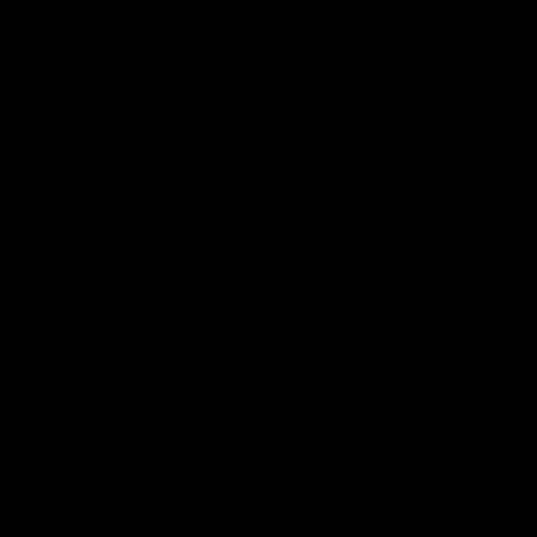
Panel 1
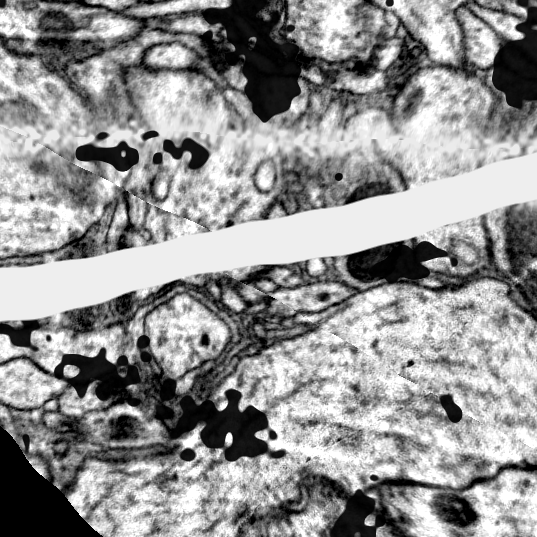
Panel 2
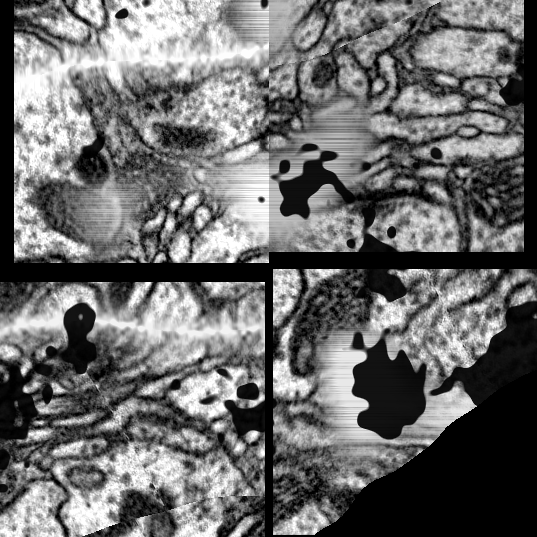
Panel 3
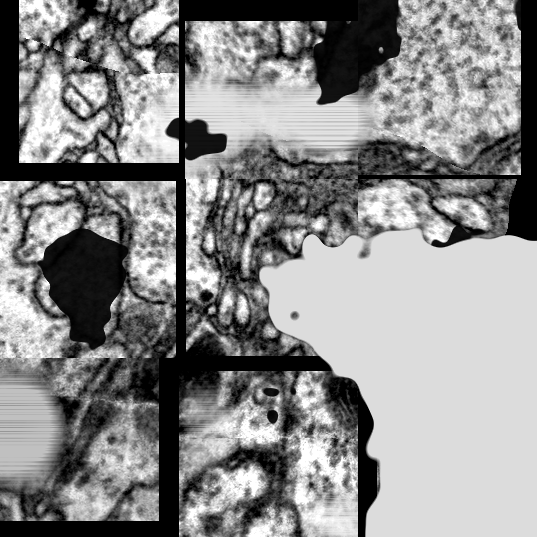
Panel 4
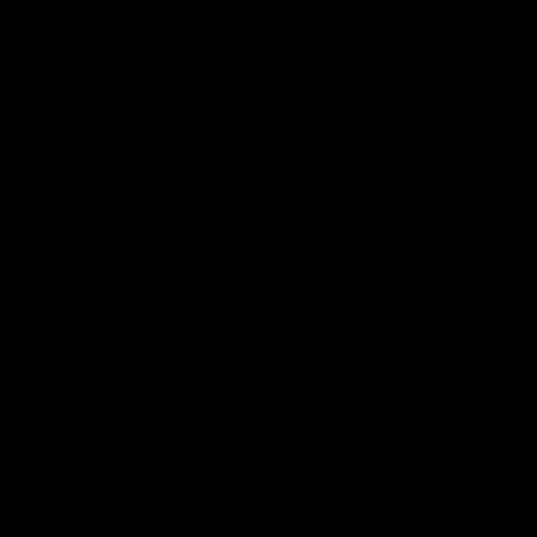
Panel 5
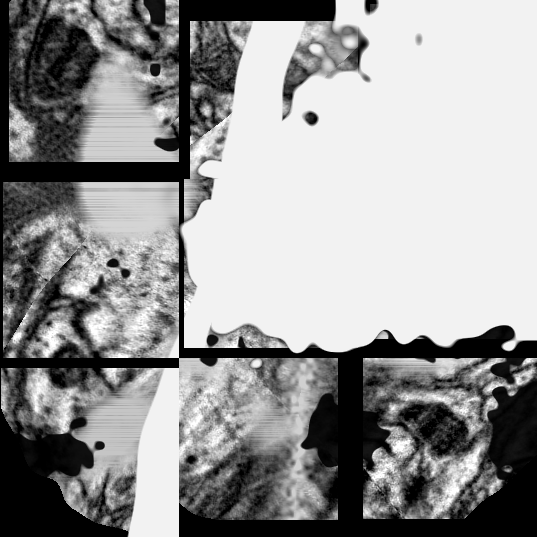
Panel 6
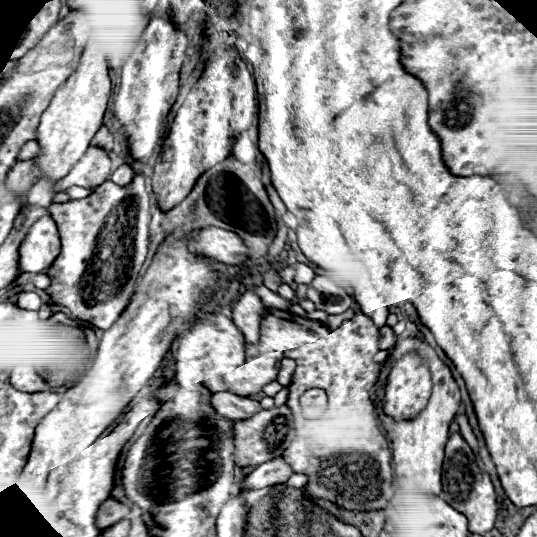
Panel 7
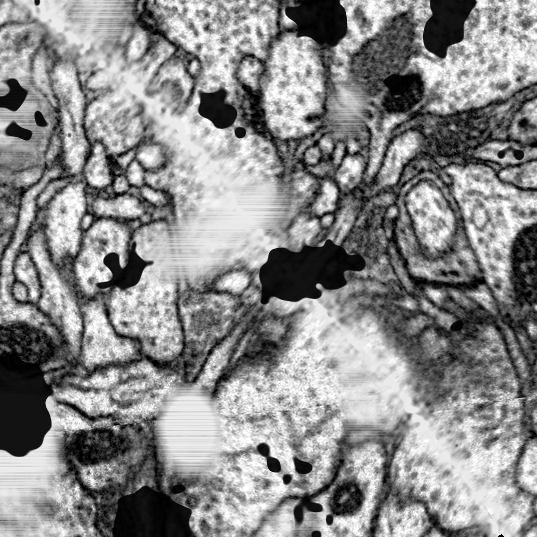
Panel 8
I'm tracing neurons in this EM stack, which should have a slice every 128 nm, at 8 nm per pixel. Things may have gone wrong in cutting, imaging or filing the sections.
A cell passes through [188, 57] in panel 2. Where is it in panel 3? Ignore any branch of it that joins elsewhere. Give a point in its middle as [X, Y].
[307, 33]

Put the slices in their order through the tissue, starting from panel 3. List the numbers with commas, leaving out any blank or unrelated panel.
3, 4, 8, 6, 2, 7

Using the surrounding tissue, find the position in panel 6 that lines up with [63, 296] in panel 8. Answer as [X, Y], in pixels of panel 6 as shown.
[471, 374]

